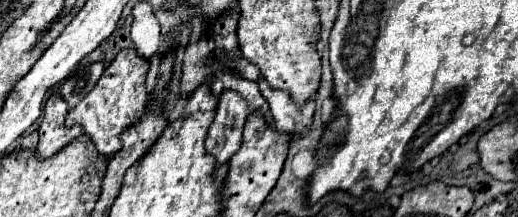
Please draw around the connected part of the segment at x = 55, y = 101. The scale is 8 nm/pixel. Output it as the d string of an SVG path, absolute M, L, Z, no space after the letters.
M53 94L45 102L43 122L37 130L39 144L35 148L35 156L39 160L47 160L47 158L55 156L63 146L67 146L69 142L73 142L75 138L79 138L83 134L83 130L79 126L65 128L65 114L67 114L67 102L59 94Z

